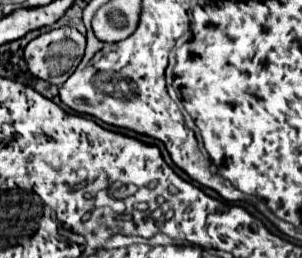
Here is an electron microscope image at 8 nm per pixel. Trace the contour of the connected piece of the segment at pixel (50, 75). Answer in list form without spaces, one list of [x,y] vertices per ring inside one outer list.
[[[64,26],[44,32],[32,40],[24,50],[24,58],[36,78],[62,86],[80,64],[84,48],[84,34],[80,34],[76,28]]]

